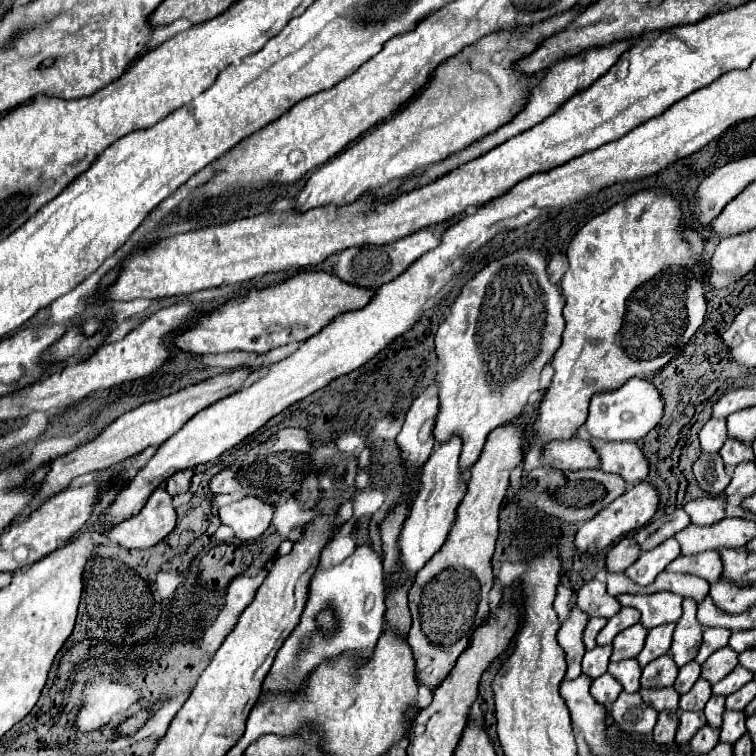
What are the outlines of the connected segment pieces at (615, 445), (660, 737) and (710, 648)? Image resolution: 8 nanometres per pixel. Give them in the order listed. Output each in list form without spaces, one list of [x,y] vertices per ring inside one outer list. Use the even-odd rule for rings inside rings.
[[[591,438],[589,444],[599,454],[599,468],[603,472],[619,474],[631,484],[637,484],[647,476],[649,462],[635,442],[605,442]]]
[[[661,712],[653,730],[653,742],[655,744],[673,744],[675,732],[677,732],[679,718],[673,712]]]
[[[707,628],[707,630],[703,630],[703,642],[701,642],[701,648],[699,648],[699,654],[697,654],[695,662],[703,664],[715,650],[727,646],[729,636],[731,636],[731,630],[725,630],[725,628]]]

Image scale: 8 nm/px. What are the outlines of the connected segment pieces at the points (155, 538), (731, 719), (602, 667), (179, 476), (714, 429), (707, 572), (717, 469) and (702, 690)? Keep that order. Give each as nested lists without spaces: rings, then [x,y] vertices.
[[[155,488],[147,504],[137,516],[129,516],[113,524],[105,536],[123,548],[151,548],[175,528],[173,496],[163,488]]]
[[[725,712],[723,726],[721,726],[721,742],[735,744],[745,734],[745,714],[743,712]]]
[[[595,646],[593,650],[587,650],[583,656],[583,674],[591,680],[599,678],[607,672],[611,658],[611,646]]]
[[[192,469],[179,470],[179,472],[175,472],[173,476],[169,476],[167,478],[167,482],[165,482],[165,488],[175,496],[175,494],[179,494],[179,492],[188,491],[190,487],[190,480],[194,475],[194,471]]]
[[[711,418],[699,432],[699,440],[701,440],[701,450],[705,454],[717,454],[721,450],[721,446],[727,440],[727,428],[725,428],[725,420],[715,420]]]
[[[701,552],[693,556],[677,556],[665,570],[693,574],[707,580],[709,584],[715,584],[723,572],[723,564],[719,552]]]
[[[701,454],[699,460],[693,464],[693,474],[703,492],[709,496],[721,496],[723,490],[729,486],[729,476],[725,474],[721,456],[705,456]]]
[[[699,678],[695,682],[695,686],[687,694],[681,696],[679,708],[681,710],[703,710],[709,698],[711,698],[711,684],[707,680]]]

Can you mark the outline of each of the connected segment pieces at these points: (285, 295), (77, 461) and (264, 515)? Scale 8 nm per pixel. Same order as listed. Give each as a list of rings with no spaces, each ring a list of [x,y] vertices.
[[[301,272],[277,286],[251,290],[247,296],[225,302],[217,310],[201,316],[189,330],[179,334],[175,344],[193,354],[221,354],[231,350],[267,352],[289,342],[303,342],[311,338],[337,314],[363,308],[371,296],[373,290],[345,284],[329,272]]]
[[[247,368],[233,370],[233,372],[227,372],[227,374],[219,374],[215,378],[199,382],[195,386],[187,386],[177,394],[159,398],[159,400],[143,404],[143,406],[139,406],[139,408],[135,408],[131,412],[125,412],[113,424],[109,424],[95,440],[87,442],[85,446],[81,446],[81,448],[77,448],[77,450],[73,450],[73,452],[69,452],[65,456],[55,458],[51,462],[51,470],[49,470],[47,478],[43,480],[43,484],[39,486],[37,494],[45,494],[45,496],[57,494],[59,490],[67,488],[73,478],[77,478],[81,474],[89,474],[89,472],[95,472],[95,470],[115,466],[115,464],[123,462],[125,458],[129,458],[133,454],[139,454],[147,446],[161,446],[169,436],[173,436],[197,412],[201,412],[209,404],[217,402],[217,398],[221,400],[221,398],[229,396],[231,392],[235,392],[249,374],[251,374],[251,370],[247,370]]]
[[[241,498],[219,508],[221,524],[229,526],[239,540],[253,540],[261,536],[271,522],[273,508],[259,498]]]

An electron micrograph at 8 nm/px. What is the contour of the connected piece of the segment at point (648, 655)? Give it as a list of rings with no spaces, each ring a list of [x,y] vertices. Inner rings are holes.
[[[665,624],[665,626],[651,628],[651,630],[647,632],[645,648],[643,648],[641,654],[637,656],[637,662],[639,662],[641,668],[645,668],[651,660],[655,660],[655,658],[659,658],[659,656],[663,656],[663,654],[669,652],[673,628],[675,628],[675,624]]]

